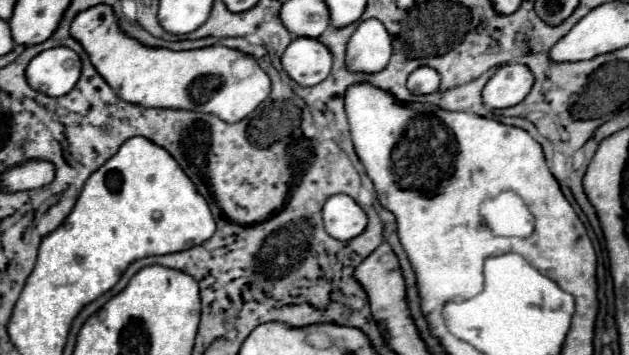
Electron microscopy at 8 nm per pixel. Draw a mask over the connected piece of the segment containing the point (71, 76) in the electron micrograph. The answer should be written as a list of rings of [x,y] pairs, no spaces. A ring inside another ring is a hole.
[[[53,47],[41,51],[27,67],[27,81],[33,89],[49,95],[67,95],[81,75],[81,59],[69,47]]]

